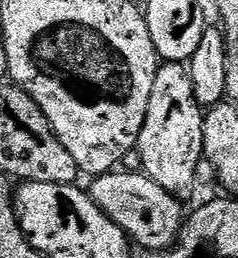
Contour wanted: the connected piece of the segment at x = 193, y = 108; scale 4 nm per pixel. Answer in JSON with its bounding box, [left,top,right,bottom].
[136,63,206,195]

